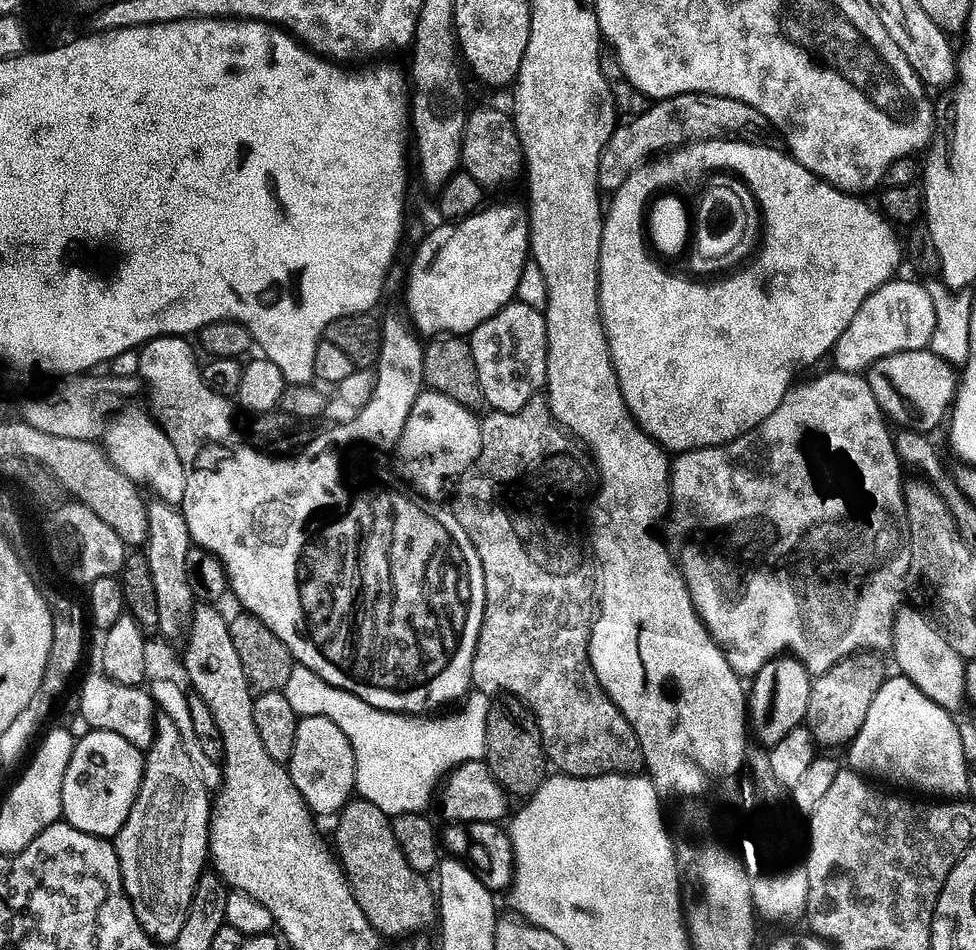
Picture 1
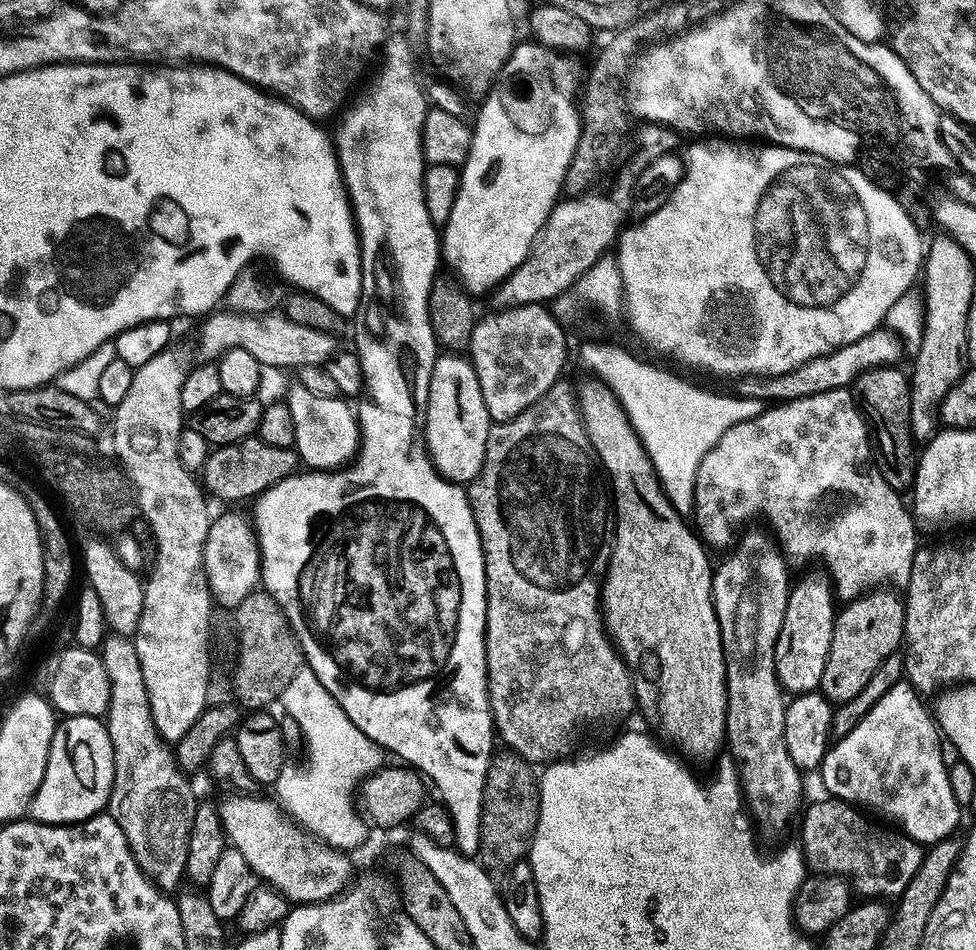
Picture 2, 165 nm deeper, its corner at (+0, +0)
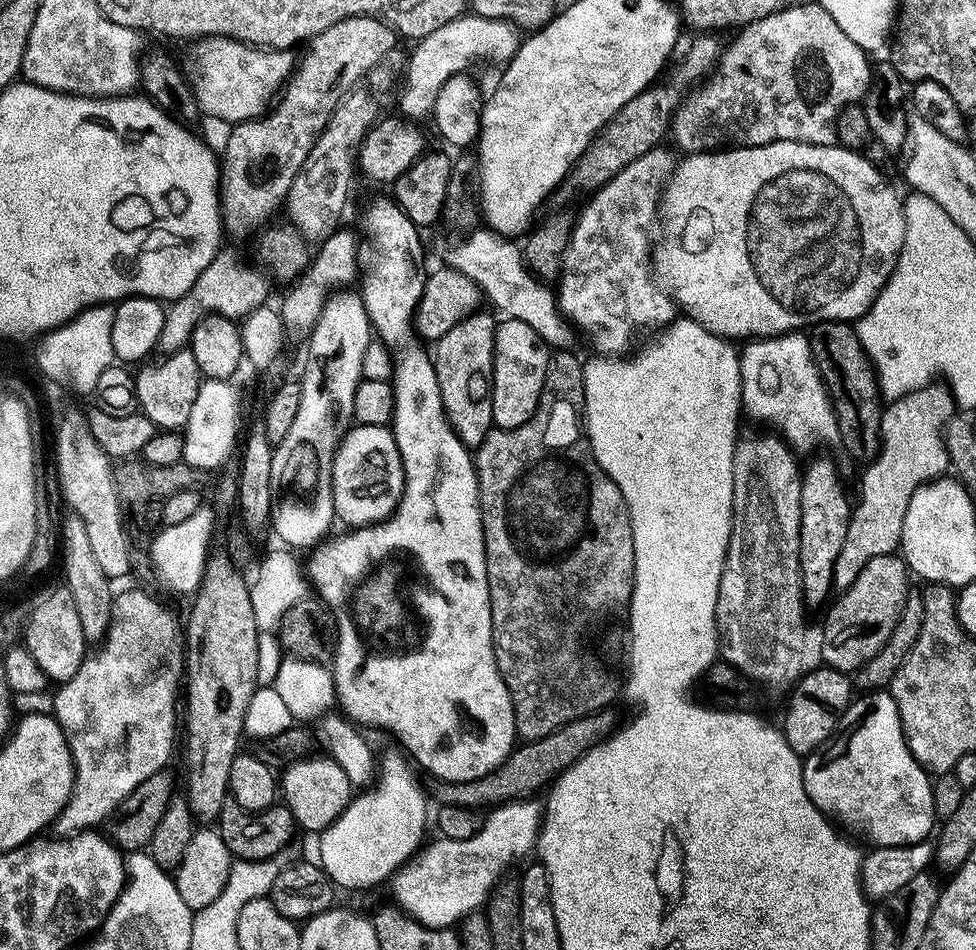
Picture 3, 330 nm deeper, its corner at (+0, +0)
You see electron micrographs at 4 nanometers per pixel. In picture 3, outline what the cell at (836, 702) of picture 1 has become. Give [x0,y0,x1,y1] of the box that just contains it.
[821,554,912,676]

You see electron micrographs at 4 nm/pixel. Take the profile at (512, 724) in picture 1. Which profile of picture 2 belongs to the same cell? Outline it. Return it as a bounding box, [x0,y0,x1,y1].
[478,751,540,874]

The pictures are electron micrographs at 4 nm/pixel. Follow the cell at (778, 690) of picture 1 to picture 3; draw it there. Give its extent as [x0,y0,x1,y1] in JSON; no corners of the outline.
[799,458,854,600]

